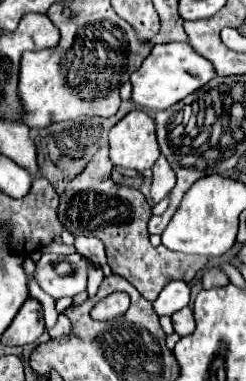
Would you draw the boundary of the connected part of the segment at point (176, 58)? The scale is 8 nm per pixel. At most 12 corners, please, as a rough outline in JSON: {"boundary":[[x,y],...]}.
{"boundary":[[189,43],[153,45],[131,75],[145,111],[179,103],[213,77]]}

